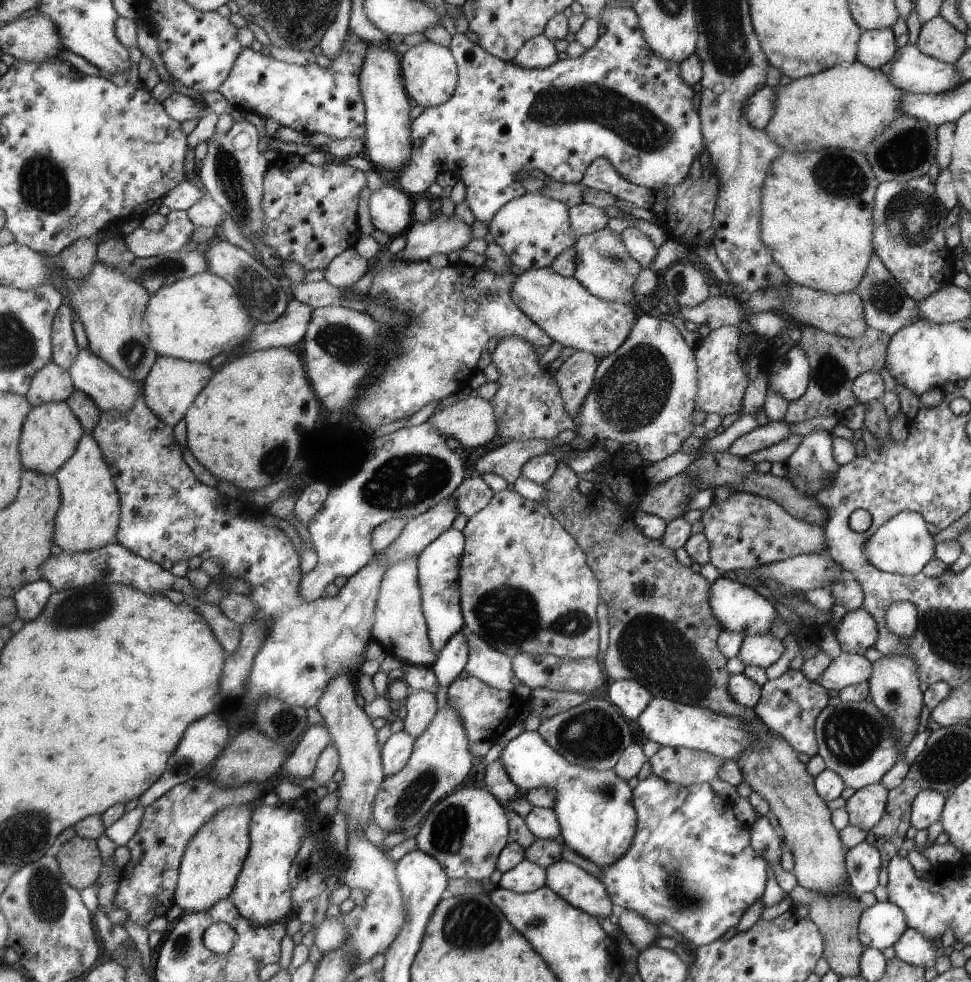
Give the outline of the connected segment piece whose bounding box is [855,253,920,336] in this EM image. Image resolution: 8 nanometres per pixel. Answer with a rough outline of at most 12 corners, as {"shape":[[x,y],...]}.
{"shape":[[876,253],[855,292],[868,327],[894,336],[920,320]]}

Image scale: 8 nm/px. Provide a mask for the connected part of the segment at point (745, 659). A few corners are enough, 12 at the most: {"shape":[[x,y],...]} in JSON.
{"shape":[[770,631],[745,638],[736,657],[766,669],[786,644]]}

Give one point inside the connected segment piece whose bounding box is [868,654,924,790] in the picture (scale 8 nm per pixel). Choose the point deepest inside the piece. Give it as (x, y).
(894, 685)

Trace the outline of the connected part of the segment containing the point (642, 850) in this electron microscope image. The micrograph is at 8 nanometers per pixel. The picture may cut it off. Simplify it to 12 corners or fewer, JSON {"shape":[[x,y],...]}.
{"shape":[[651,773],[612,902],[698,947],[763,897],[751,827]]}

